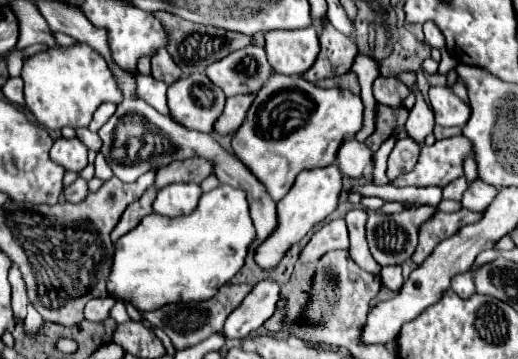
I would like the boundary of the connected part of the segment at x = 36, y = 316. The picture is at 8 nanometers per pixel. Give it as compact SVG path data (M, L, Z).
M31 304L27 307L26 321L24 321L24 325L26 325L26 331L30 331L30 333L38 333L38 327L42 325L42 317L40 317L40 313L38 313L35 307Z

